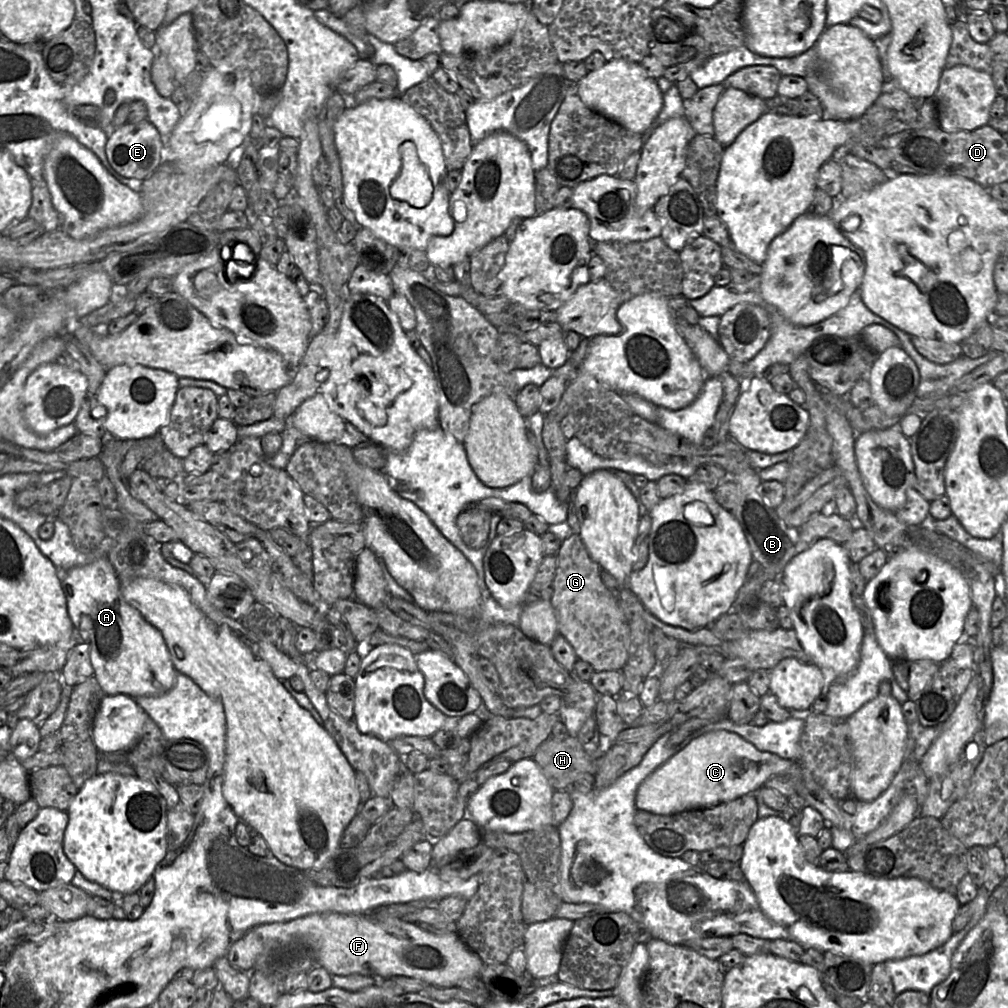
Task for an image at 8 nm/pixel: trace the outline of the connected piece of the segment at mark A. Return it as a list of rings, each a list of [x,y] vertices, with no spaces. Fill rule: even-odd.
[[[107,557],[66,571],[59,571],[59,579],[66,597],[69,617],[78,632],[78,640],[88,644],[94,669],[93,677],[106,695],[158,696],[173,688],[177,671],[161,632],[123,598],[121,581]]]

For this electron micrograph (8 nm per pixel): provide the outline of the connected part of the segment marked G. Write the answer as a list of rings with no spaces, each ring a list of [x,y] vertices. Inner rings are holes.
[[[574,533],[562,542],[556,556],[558,561],[550,602],[556,614],[559,634],[572,645],[577,657],[591,664],[595,671],[622,670],[630,655],[630,628],[627,618],[601,580],[599,564],[590,557],[581,537]]]

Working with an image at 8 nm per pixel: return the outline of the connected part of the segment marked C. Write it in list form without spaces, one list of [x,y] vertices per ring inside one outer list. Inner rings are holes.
[[[726,730],[711,731],[693,739],[687,746],[655,769],[639,786],[635,804],[637,809],[659,815],[711,808],[745,794],[757,792],[774,775],[782,775],[790,779],[796,793],[805,799],[806,805],[816,808],[831,826],[852,831],[855,823],[854,815],[845,812],[840,806],[840,801],[822,787],[800,761],[784,759],[777,754],[760,751],[739,734]]]

